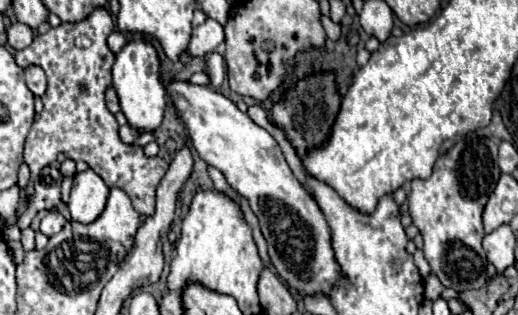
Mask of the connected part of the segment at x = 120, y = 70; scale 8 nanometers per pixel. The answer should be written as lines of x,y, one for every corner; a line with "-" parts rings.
142,38
126,42
122,50
116,54
116,60
112,66
112,78
114,78
114,90
118,88
116,94
120,100
120,108
128,118
128,124
138,130
154,132
162,122
164,108
168,102
158,50
148,40
142,40

